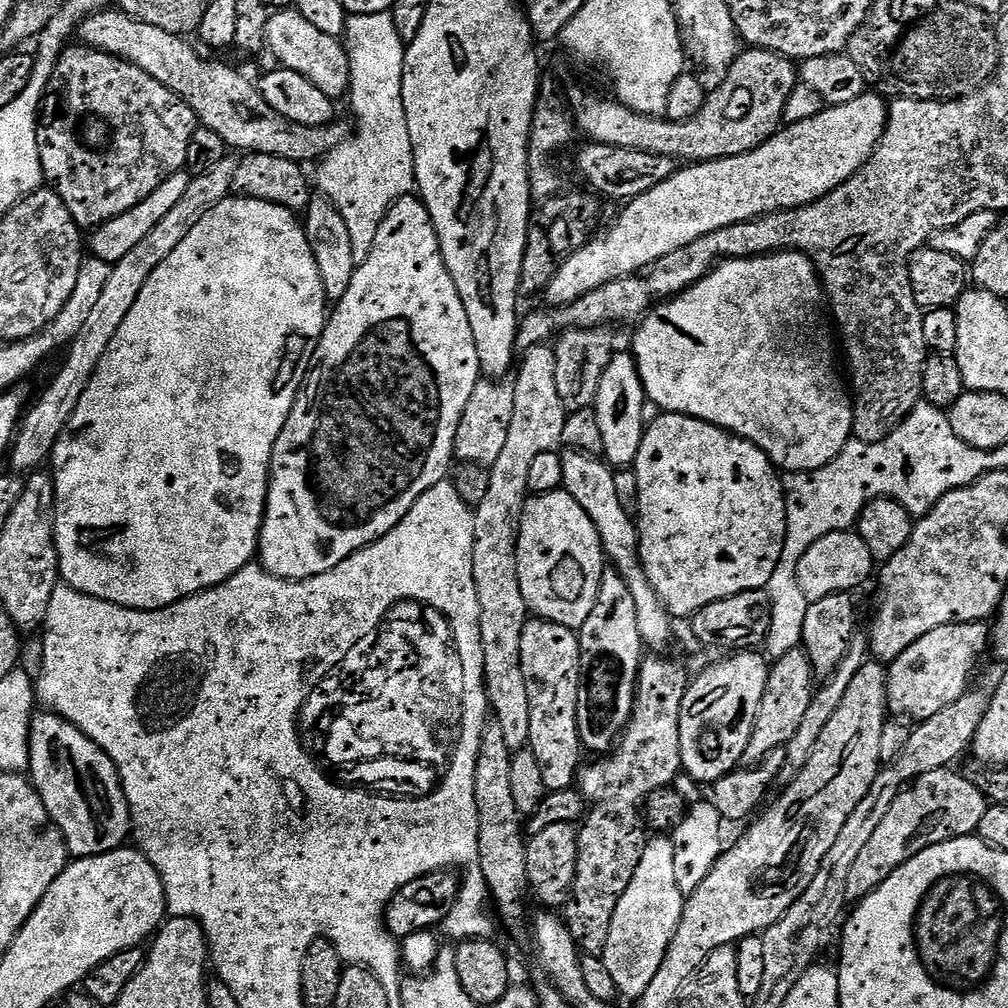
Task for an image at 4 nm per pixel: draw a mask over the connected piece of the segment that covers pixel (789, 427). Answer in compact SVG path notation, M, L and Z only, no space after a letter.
M774 252L763 256L745 256L743 258L725 258L707 272L696 284L689 286L685 292L672 299L657 303L656 307L640 321L635 329L636 337L632 340L630 351L636 359L636 369L640 372L640 381L644 387L645 397L651 403L659 406L664 412L677 412L683 416L693 416L699 420L710 422L714 426L724 428L749 440L768 455L768 459L777 469L789 472L813 472L826 466L838 454L848 441L853 439L852 434L852 402L849 389L840 381L836 368L830 357L824 353L824 344L808 332L816 324L816 315L822 308L822 285L820 277L816 275L816 268L810 257L802 252Z

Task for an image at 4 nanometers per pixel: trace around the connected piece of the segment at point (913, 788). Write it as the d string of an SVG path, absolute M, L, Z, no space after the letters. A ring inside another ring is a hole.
M942 768L922 774L894 798L894 806L890 806L886 818L882 818L878 830L874 830L870 843L862 849L862 854L858 854L850 870L846 881L849 901L865 900L894 874L894 870L898 870L898 866L910 862L910 858L922 854L922 850L973 835L979 829L982 814L986 814L990 801L969 777L967 780L952 771Z

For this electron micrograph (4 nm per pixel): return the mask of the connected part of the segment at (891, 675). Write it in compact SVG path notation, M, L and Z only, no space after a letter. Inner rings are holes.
M984 622L938 626L938 630L922 634L914 646L906 646L906 650L887 665L889 713L912 722L932 718L969 691L968 679L987 648L989 651L990 628Z

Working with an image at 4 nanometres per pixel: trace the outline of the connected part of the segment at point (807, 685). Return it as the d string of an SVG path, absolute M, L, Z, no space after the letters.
M803 647L790 650L790 654L775 657L768 670L766 694L762 694L762 706L758 706L758 718L754 722L754 730L750 734L750 742L744 751L743 767L753 768L770 750L778 750L794 738L798 725L806 715L812 701L814 691L814 673L810 658L804 653Z

